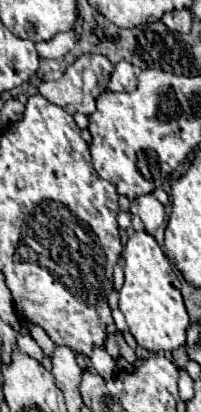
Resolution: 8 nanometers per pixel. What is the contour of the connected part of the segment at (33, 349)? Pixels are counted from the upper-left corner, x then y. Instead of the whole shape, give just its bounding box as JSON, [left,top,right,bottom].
[17,333,44,363]

